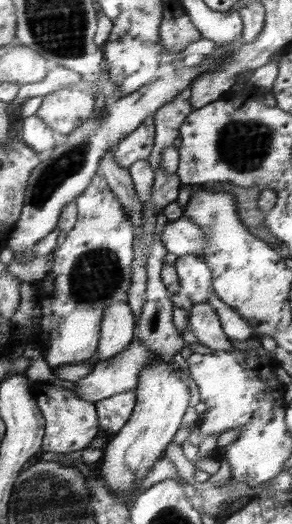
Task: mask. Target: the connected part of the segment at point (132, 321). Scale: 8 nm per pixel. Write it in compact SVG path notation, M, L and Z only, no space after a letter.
M127 302L113 303L104 313L101 326L99 360L115 358L135 339L136 319Z

